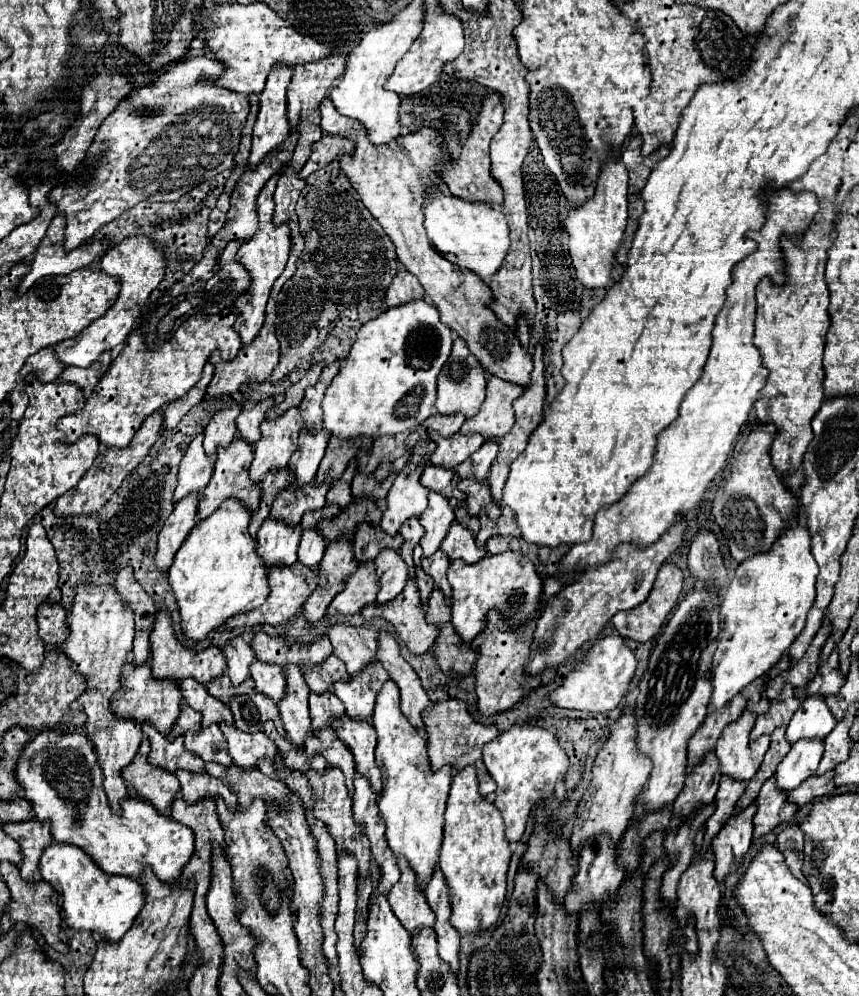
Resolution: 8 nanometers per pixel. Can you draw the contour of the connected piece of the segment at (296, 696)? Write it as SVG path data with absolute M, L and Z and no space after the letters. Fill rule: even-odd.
M289 666L289 670L283 670L285 674L285 698L277 702L283 726L287 730L287 738L295 746L303 746L303 740L307 734L313 732L311 728L311 716L309 716L309 686L305 686L305 680L297 666Z

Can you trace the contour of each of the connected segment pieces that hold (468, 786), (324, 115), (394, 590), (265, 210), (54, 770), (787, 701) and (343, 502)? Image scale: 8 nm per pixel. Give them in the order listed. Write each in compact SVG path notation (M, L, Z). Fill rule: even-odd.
M467 766L453 776L445 810L443 844L439 850L439 868L443 870L451 892L451 924L461 936L483 932L501 916L511 858L501 812L491 800L479 796L477 786L479 782L473 766Z
M327 98L321 104L321 128L329 134L343 136L355 142L355 156L343 156L339 160L339 166L361 196L365 208L383 226L385 234L397 246L399 262L413 276L417 276L417 280L425 288L425 294L433 300L435 308L441 314L441 322L455 330L467 342L471 354L483 364L485 370L489 370L489 374L527 386L529 374L533 370L531 356L519 344L515 330L511 326L505 326L495 316L495 312L485 306L485 302L491 302L489 286L471 270L445 260L427 240L423 226L423 200L425 190L433 186L431 174L437 172L449 158L443 138L431 128L421 128L413 134L399 136L389 144L373 146L367 140L365 128L361 128L357 120L337 114Z
M381 550L375 558L377 564L377 576L381 580L381 590L377 594L377 604L393 600L405 586L407 582L407 566L403 558L397 554L397 550Z
M273 176L265 188L261 190L259 198L257 198L257 214L259 214L259 230L255 232L255 236L241 244L239 252L237 252L237 262L245 266L245 270L249 272L251 276L251 286L245 294L241 294L235 302L235 308L239 308L239 316L237 316L237 322L235 322L235 330L241 334L241 340L243 340L243 346L247 346L255 336L257 332L261 330L263 326L263 318L265 318L265 304L269 300L269 292L271 292L271 286L275 282L275 278L281 276L285 264L287 264L287 256L289 256L289 248L291 248L291 238L289 238L289 228L287 226L275 226L271 222L273 218L273 208L275 208L275 202L273 202L273 192L275 192L275 184L277 184L277 176Z
M41 730L31 736L25 744L17 766L15 778L23 790L23 798L33 806L33 814L37 820L51 822L51 834L57 842L69 842L85 850L101 870L107 874L131 876L139 878L145 866L151 866L159 880L163 882L177 882L185 862L189 862L195 850L193 832L187 826L181 826L169 816L159 814L145 798L125 798L121 802L121 814L115 814L109 806L109 800L103 790L103 770L97 762L97 752L91 740L83 732L63 732L63 730Z
M785 684L781 694L777 698L771 700L771 706L767 710L767 714L763 714L763 724L755 726L751 732L751 740L757 740L761 734L769 734L773 732L777 726L787 726L791 716L797 712L797 708L801 706L801 700L795 696L795 690L791 684ZM763 726L763 730L759 730Z
M345 470L345 474L339 480L335 480L333 488L327 492L327 502L335 502L343 510L353 500L353 496L351 496L351 480L353 480L353 474L355 474L353 470Z

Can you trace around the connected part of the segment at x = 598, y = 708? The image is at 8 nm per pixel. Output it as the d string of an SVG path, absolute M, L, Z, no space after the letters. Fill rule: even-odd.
M603 636L599 638L585 654L583 660L575 662L575 668L565 678L565 682L549 694L549 700L559 708L581 710L581 712L611 712L617 708L621 698L627 694L629 682L635 674L637 660L633 652L625 646L621 636Z

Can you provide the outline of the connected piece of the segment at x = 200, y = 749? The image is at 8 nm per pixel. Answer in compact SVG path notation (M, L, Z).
M203 726L199 732L185 734L185 750L197 754L205 762L219 762L223 766L231 766L233 760L227 752L225 736L221 734L219 726Z

